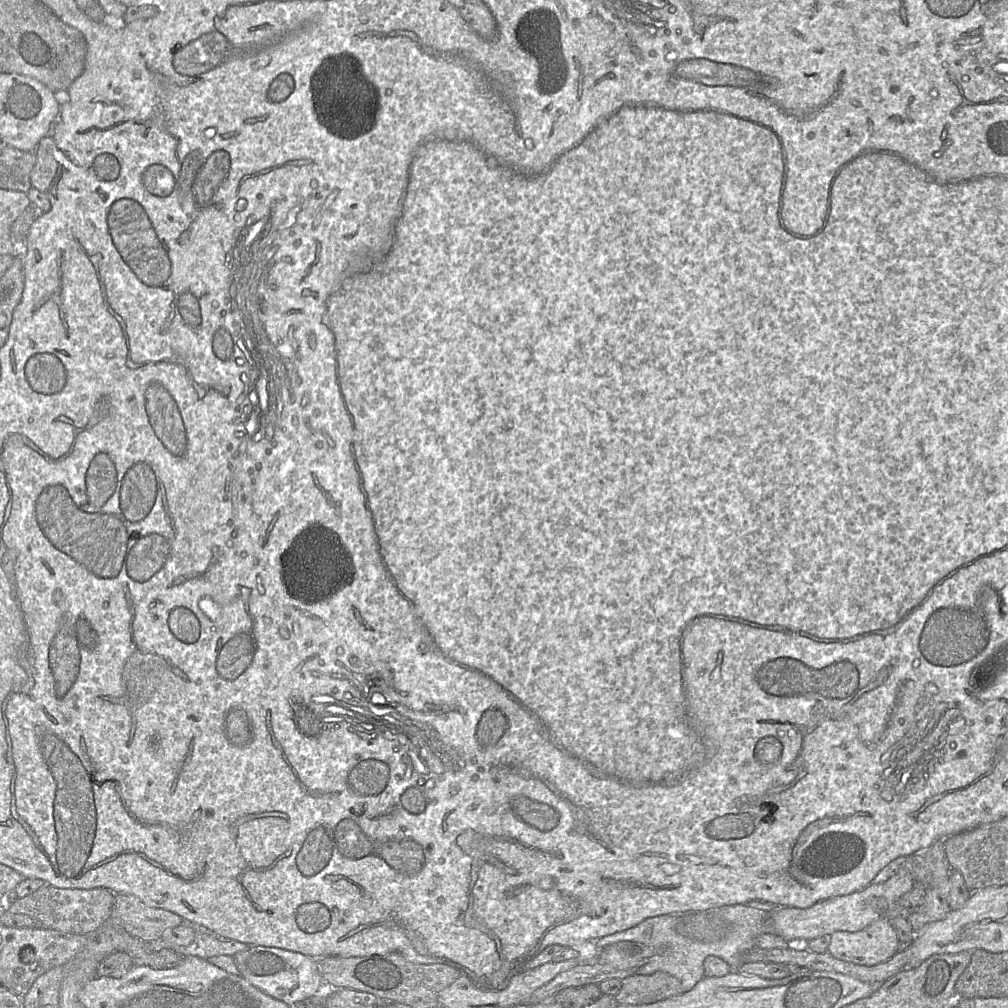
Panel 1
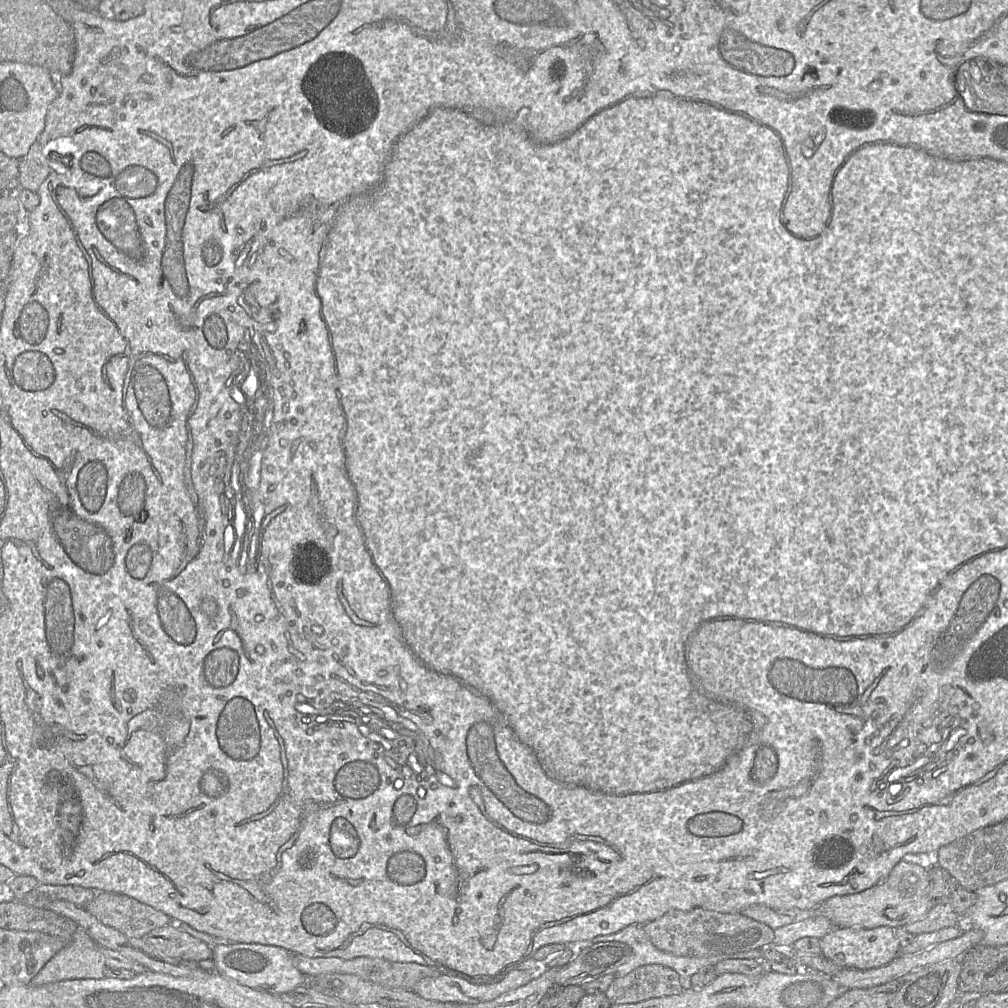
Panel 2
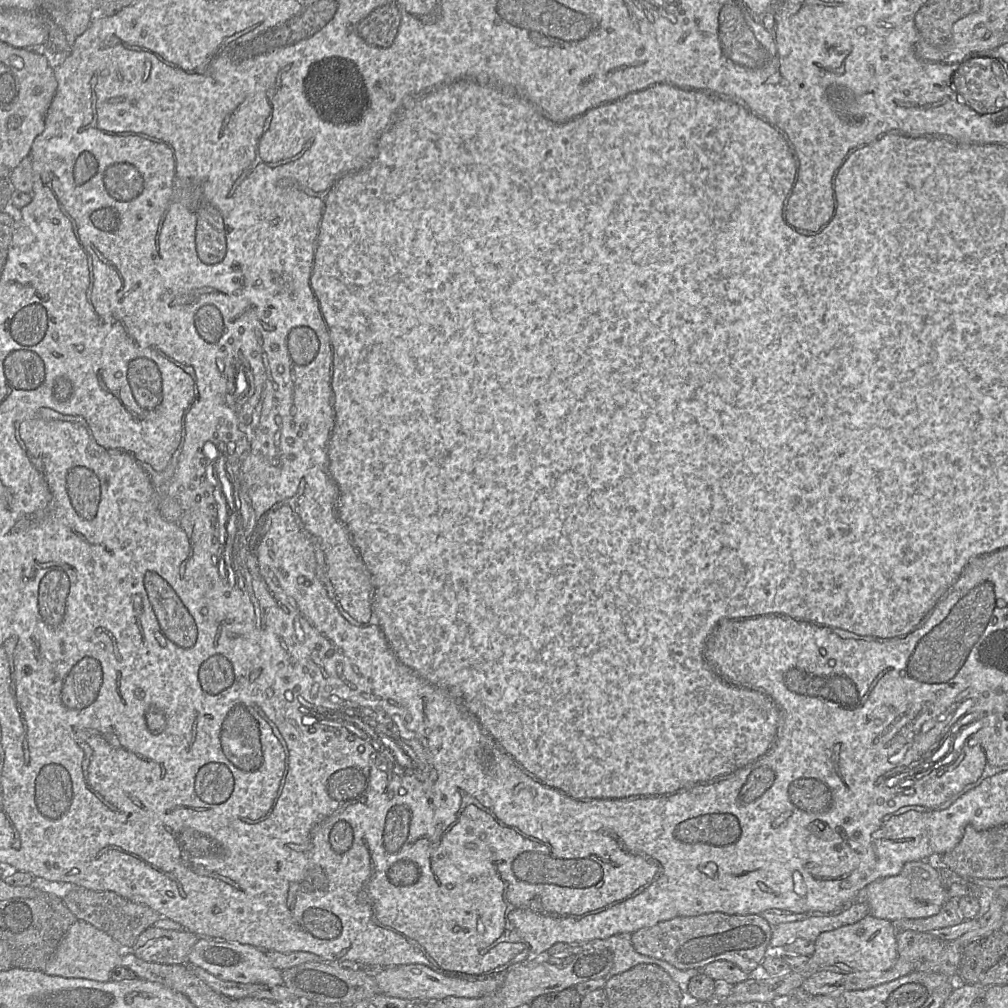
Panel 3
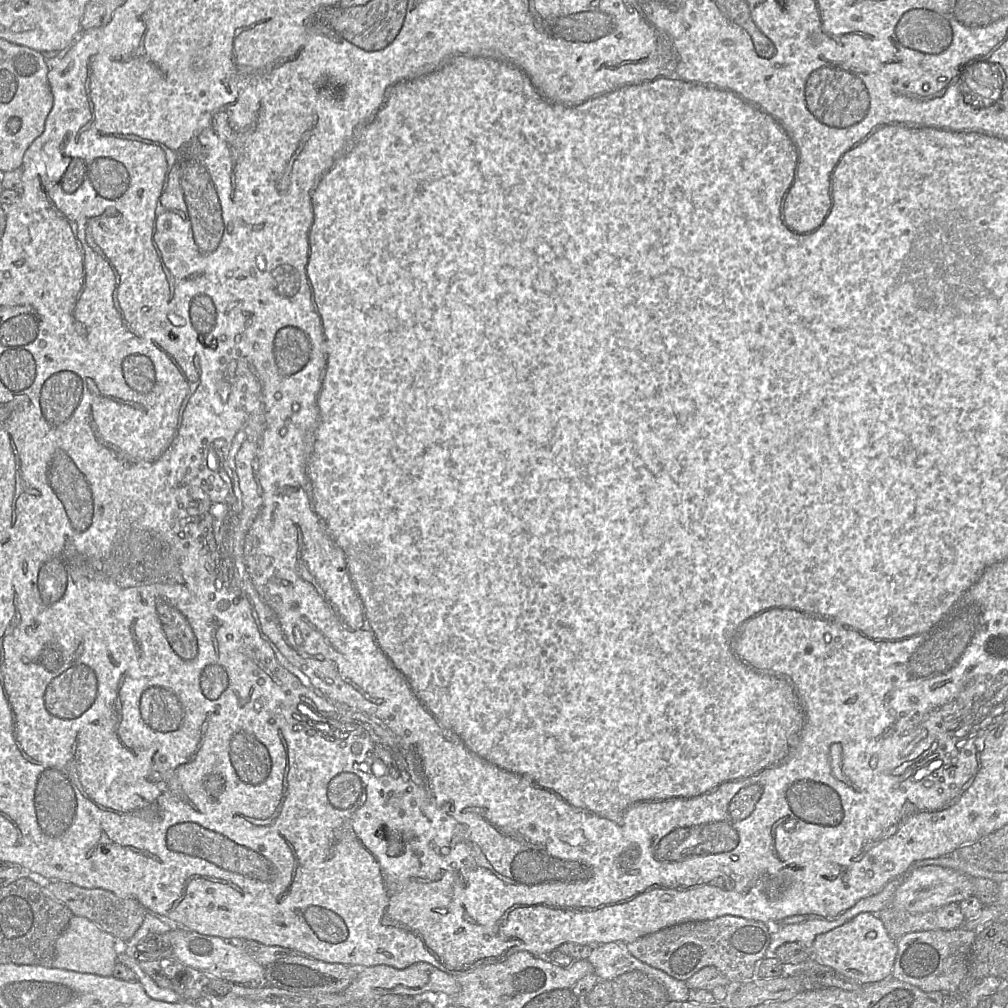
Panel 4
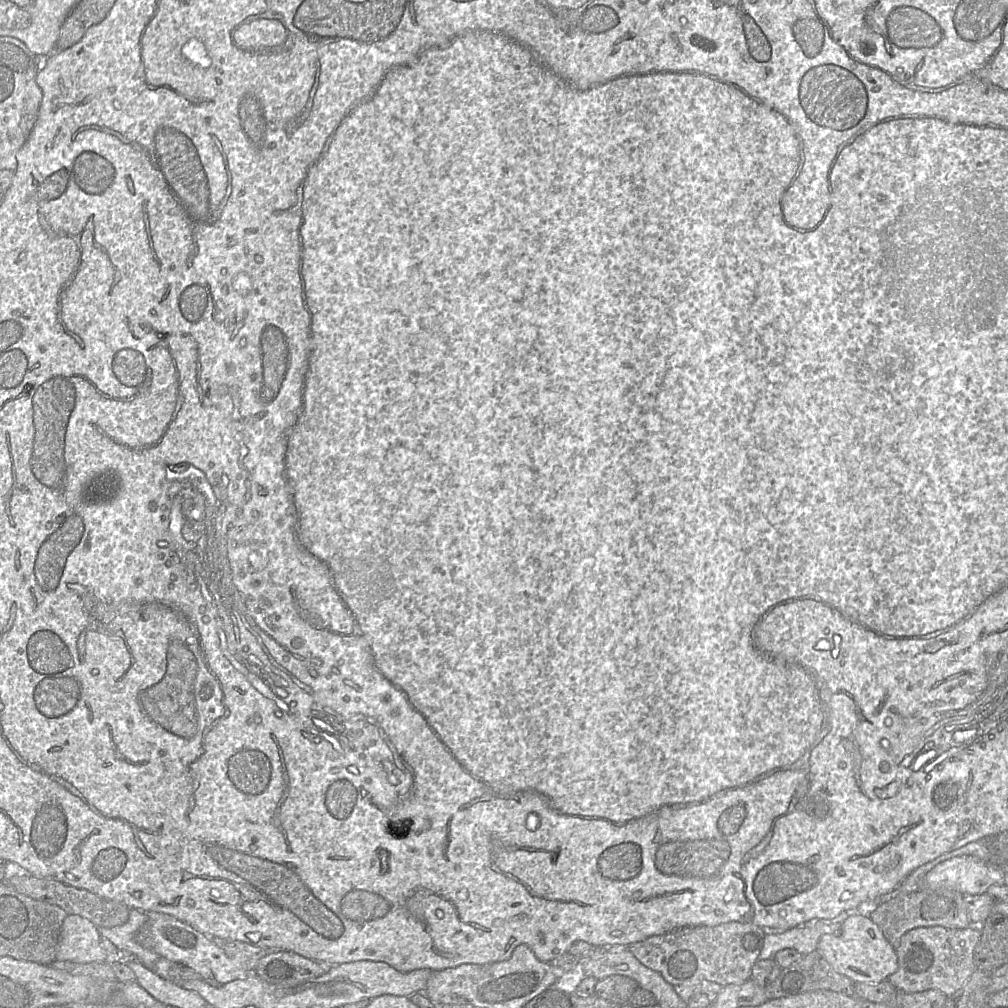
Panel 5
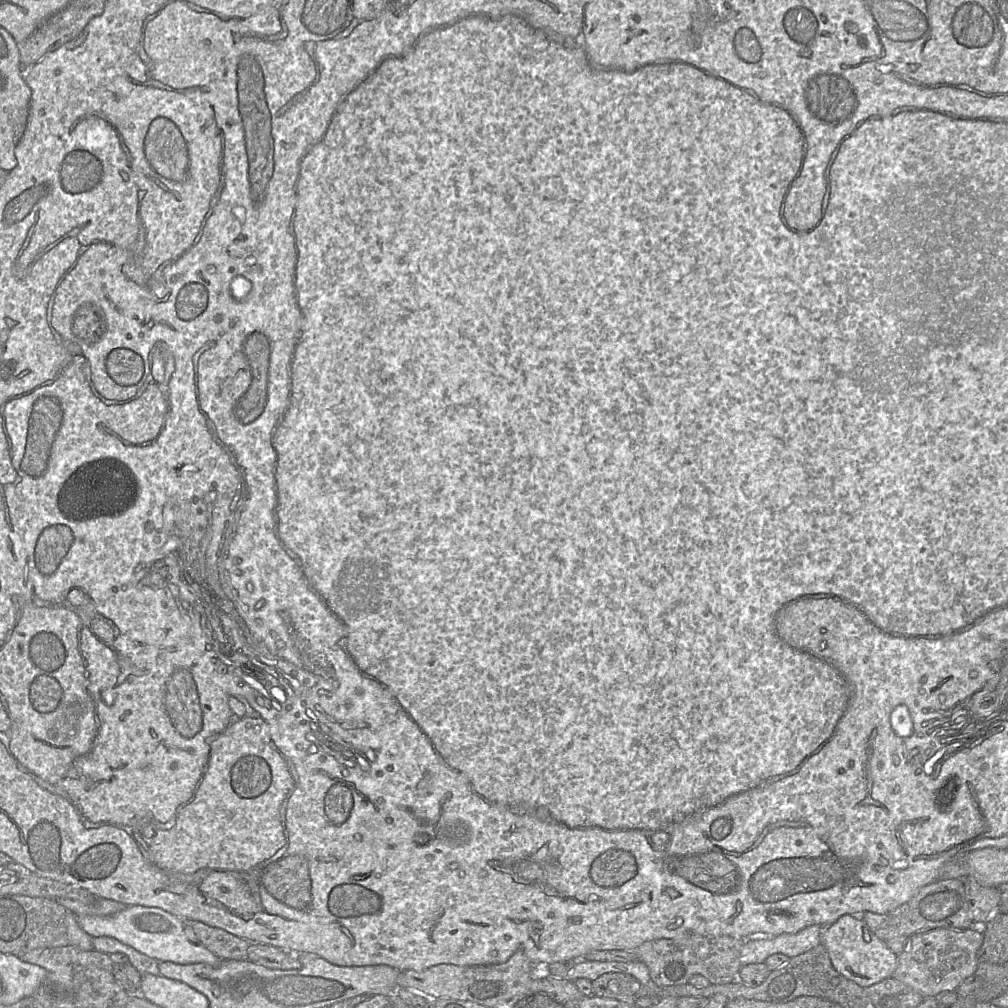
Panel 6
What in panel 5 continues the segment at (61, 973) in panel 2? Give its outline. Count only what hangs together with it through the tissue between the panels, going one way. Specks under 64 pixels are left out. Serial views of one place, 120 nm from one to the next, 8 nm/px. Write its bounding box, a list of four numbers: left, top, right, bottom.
[56,914,111,963]

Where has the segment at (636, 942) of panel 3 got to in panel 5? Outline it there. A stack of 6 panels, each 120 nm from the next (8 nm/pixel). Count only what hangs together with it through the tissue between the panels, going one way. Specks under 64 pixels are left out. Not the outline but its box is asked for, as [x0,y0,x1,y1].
[628,921,765,987]

